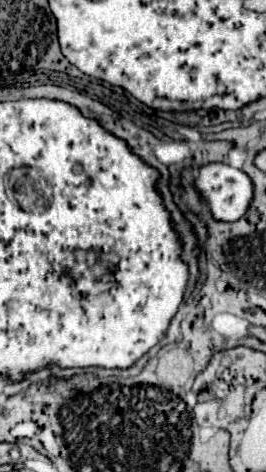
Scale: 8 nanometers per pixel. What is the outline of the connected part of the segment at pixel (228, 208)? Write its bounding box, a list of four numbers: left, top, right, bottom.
[194,162,250,222]

